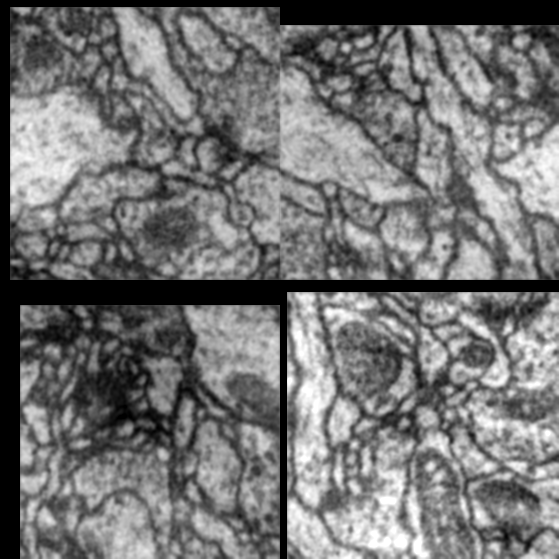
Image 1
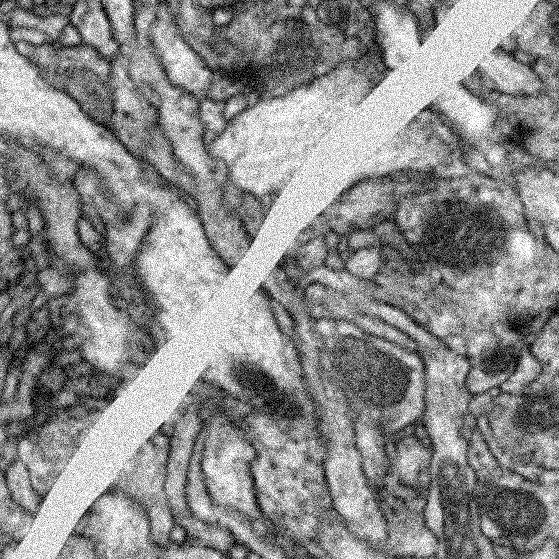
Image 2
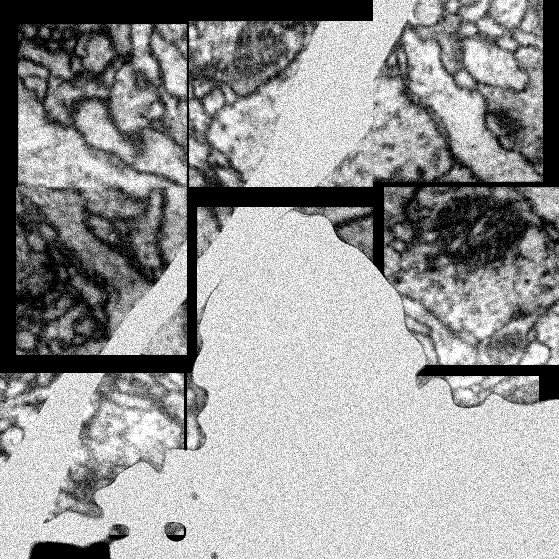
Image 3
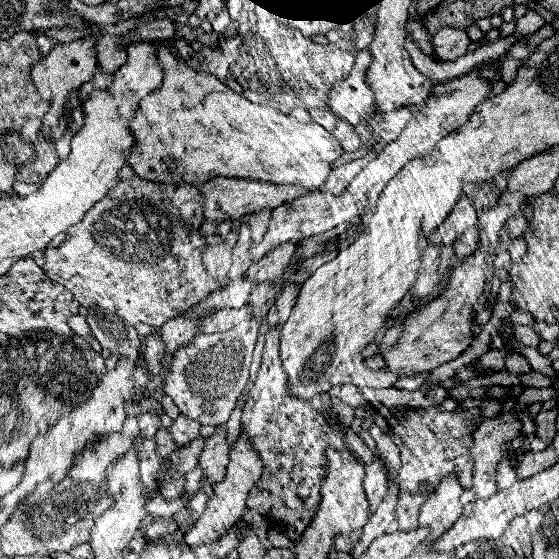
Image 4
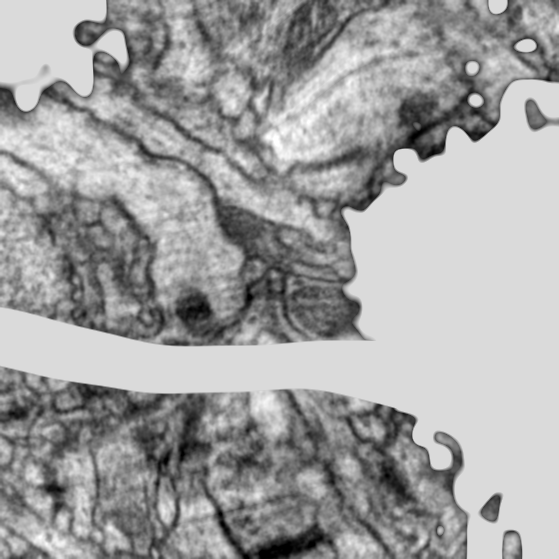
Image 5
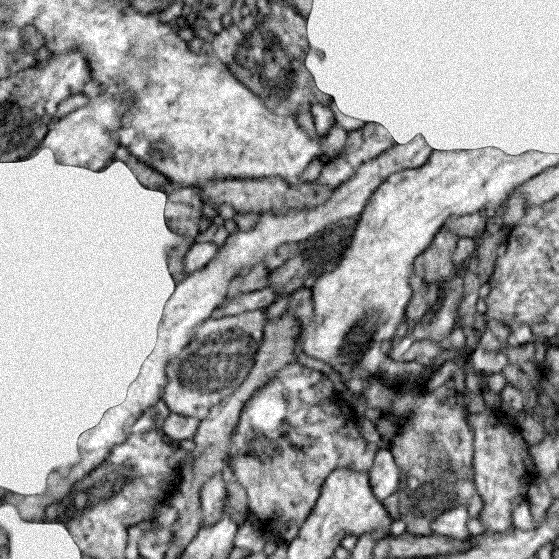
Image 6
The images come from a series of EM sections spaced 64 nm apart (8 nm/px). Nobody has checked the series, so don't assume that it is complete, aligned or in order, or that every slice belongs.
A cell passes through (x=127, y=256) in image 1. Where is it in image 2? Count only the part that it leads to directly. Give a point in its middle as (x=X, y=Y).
(x=389, y=234)

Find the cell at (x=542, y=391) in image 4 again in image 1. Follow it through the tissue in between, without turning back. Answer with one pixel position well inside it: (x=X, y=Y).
(x=39, y=418)

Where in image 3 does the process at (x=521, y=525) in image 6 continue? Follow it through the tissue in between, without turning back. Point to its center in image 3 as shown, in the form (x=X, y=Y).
(x=142, y=440)

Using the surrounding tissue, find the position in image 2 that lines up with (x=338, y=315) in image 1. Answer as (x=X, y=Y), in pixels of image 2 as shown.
(x=334, y=330)

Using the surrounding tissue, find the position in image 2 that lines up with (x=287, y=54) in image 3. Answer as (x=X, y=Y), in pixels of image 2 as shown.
(x=325, y=63)

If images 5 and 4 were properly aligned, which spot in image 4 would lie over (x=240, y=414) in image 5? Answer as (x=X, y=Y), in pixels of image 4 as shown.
(x=281, y=417)

